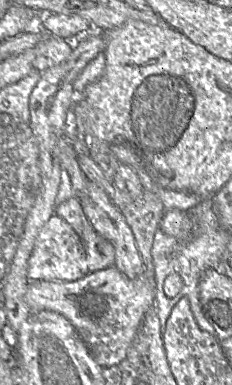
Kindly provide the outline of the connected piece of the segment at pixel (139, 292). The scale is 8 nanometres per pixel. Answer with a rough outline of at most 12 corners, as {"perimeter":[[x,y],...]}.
{"perimeter":[[116,266],[31,281],[30,314],[67,318],[102,368],[118,366],[155,305],[155,277]]}

